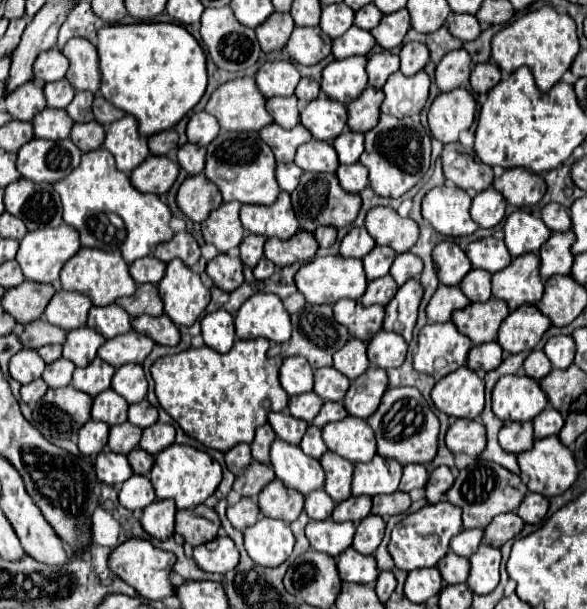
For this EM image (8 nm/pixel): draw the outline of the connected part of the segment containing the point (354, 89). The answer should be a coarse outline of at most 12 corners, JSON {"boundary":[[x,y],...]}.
{"boundary":[[363,55],[331,61],[321,91],[349,105],[367,87]]}

